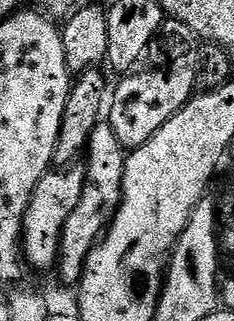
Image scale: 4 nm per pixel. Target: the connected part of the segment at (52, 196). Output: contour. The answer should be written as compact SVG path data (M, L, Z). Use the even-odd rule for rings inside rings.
M79 162L66 168L50 170L37 182L23 220L22 259L28 269L36 268L39 272L47 272L58 265L63 231L86 190L87 170Z

